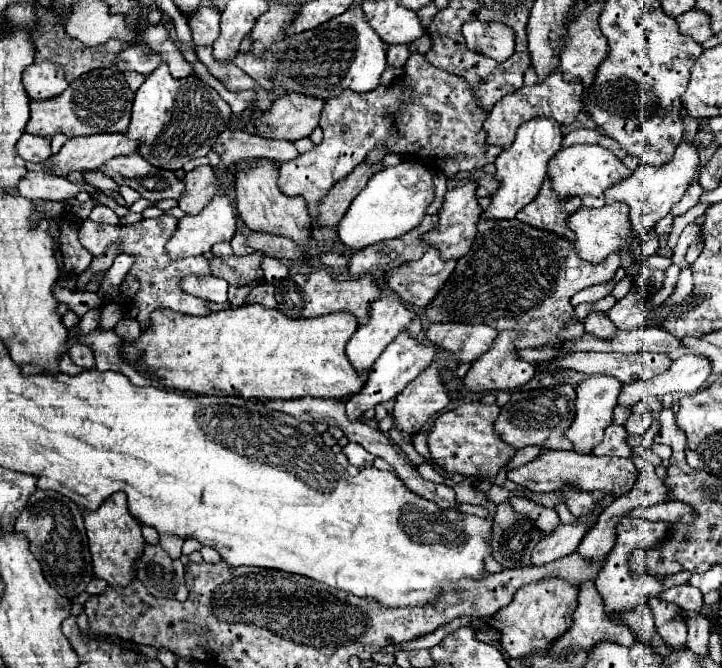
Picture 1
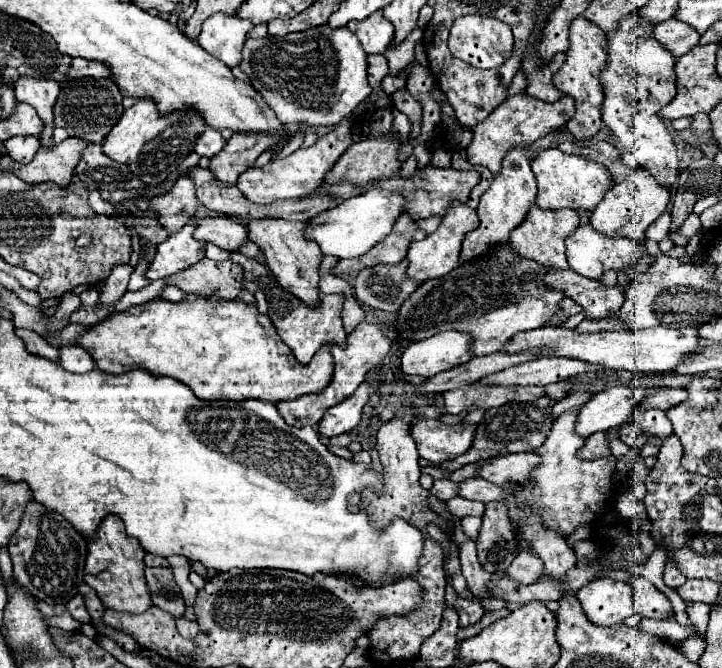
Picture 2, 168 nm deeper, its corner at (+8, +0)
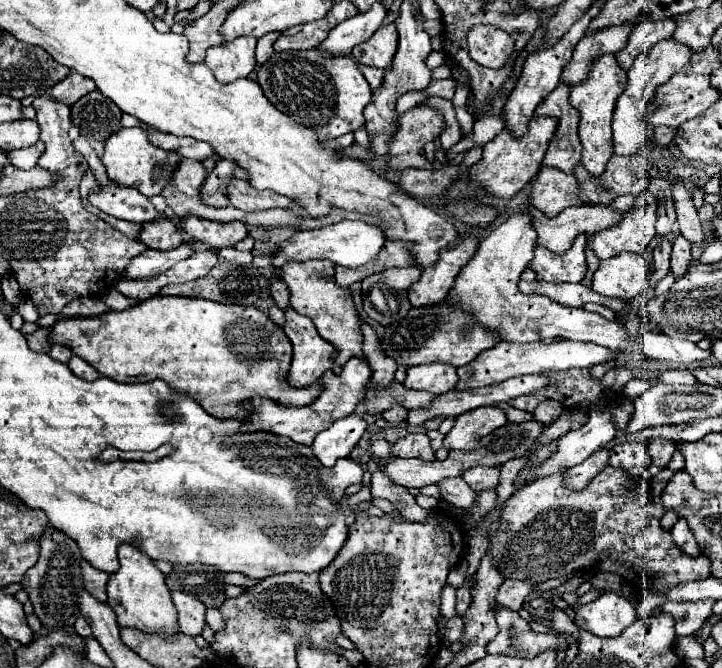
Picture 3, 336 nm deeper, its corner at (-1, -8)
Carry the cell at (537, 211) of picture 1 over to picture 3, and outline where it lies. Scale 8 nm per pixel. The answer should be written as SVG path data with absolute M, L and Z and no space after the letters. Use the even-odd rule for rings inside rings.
M577 235L571 249L557 255L547 247L535 245L535 257L527 265L537 273L537 279L553 283L579 283L587 273L585 263L585 235Z

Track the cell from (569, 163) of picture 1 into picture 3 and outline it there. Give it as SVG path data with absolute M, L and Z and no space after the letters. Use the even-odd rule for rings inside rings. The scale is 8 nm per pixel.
M541 167L529 199L533 207L543 211L547 217L555 217L567 207L585 205L579 195L581 191L575 173L565 173L555 167Z

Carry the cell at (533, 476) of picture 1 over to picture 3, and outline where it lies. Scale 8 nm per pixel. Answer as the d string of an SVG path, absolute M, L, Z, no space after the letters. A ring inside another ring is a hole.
M473 467L473 469L467 469L461 477L475 491L491 491L499 485L501 469L499 467Z

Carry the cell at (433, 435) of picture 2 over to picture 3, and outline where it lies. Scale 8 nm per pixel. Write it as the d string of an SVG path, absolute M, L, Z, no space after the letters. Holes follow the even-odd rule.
M409 433L403 439L399 439L393 447L391 453L397 457L417 457L423 461L433 461L435 451L431 449L431 441L427 433Z

